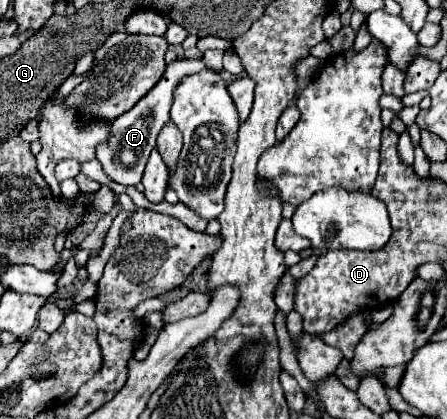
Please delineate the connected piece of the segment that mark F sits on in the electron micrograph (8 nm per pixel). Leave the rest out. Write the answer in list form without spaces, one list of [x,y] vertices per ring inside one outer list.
[[[201,57],[177,59],[177,61],[169,63],[165,69],[165,75],[157,83],[157,87],[153,87],[153,91],[149,91],[149,95],[145,95],[145,99],[141,99],[141,103],[137,103],[137,107],[133,107],[131,111],[127,111],[125,115],[117,117],[111,123],[109,139],[105,143],[99,143],[95,149],[95,157],[101,163],[103,171],[109,175],[109,179],[113,179],[115,183],[121,183],[121,185],[137,185],[141,181],[147,159],[149,159],[151,151],[155,149],[157,135],[159,135],[161,127],[169,121],[169,109],[173,103],[173,87],[185,75],[189,75],[193,71],[201,71],[201,69],[205,69],[205,63]]]

